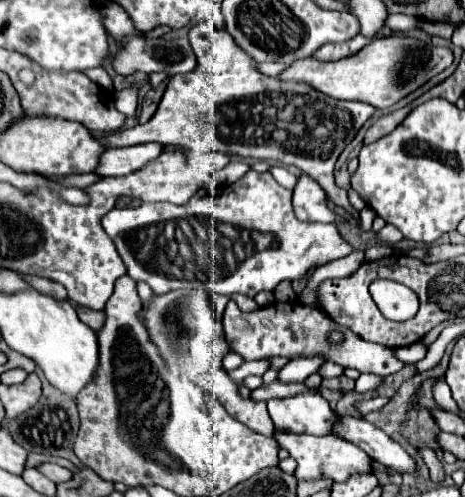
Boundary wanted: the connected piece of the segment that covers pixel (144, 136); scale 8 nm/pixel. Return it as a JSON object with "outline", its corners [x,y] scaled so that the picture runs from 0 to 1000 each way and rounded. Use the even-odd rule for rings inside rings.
{"outline":[[[424,46],[411,54],[406,87],[424,115],[419,139],[363,159],[333,231],[312,252],[209,276],[217,292],[226,300],[247,300],[333,284],[411,304],[471,304],[484,312],[634,332],[686,364],[703,396],[738,416],[772,453],[772,425],[751,408],[746,384],[720,372],[716,336],[742,292],[759,284],[763,268],[806,227],[802,211],[785,211],[781,203],[725,203],[682,187],[656,167],[566,151],[544,115],[505,87],[488,58],[467,58],[454,46]],[[591,199],[626,199],[626,211],[617,207],[617,215],[604,219],[604,231],[596,219],[596,235]]]}

